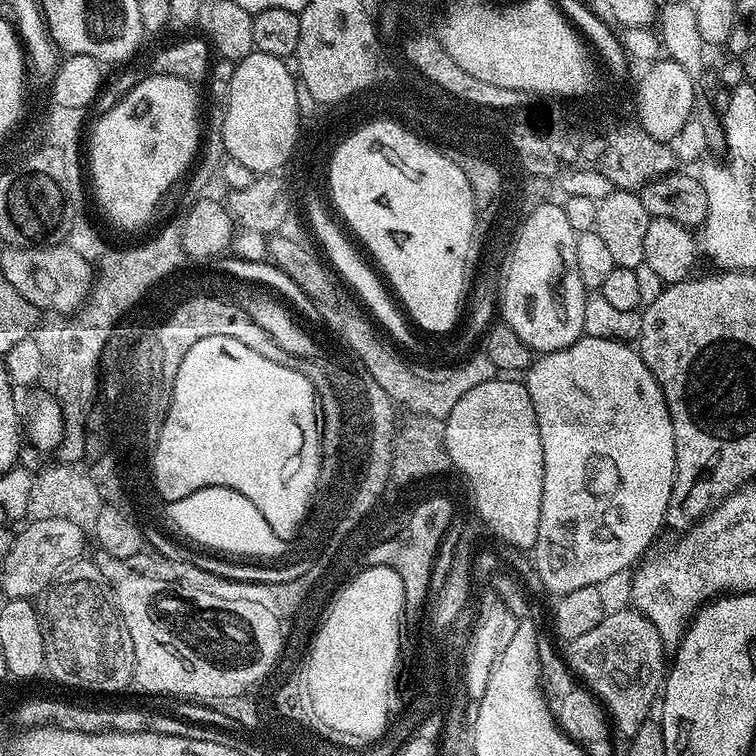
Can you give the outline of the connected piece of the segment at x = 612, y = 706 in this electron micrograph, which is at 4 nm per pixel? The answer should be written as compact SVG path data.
M609 611L602 618L602 622L594 626L594 630L567 641L566 648L568 648L566 661L572 675L603 705L615 731L620 731L624 738L630 738L638 730L638 726L642 726L642 722L649 719L651 712L648 711L651 710L652 703L654 703L653 708L657 703L658 693L666 676L666 656L664 660L666 649L658 630L654 630L652 623L641 612Z

